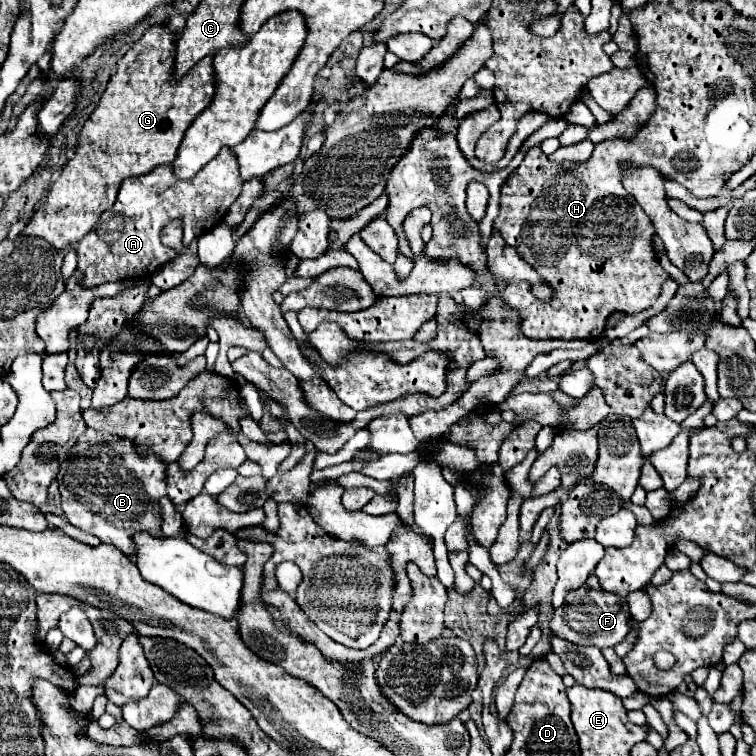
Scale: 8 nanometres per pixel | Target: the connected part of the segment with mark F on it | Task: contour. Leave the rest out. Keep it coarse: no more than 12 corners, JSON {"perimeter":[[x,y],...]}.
{"perimeter":[[592,574],[554,610],[550,630],[612,648],[628,634],[628,602]]}

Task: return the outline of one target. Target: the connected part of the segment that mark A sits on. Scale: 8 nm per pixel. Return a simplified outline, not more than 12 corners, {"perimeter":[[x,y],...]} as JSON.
{"perimeter":[[230,148],[192,180],[124,180],[76,248],[86,288],[148,278],[238,198]]}

